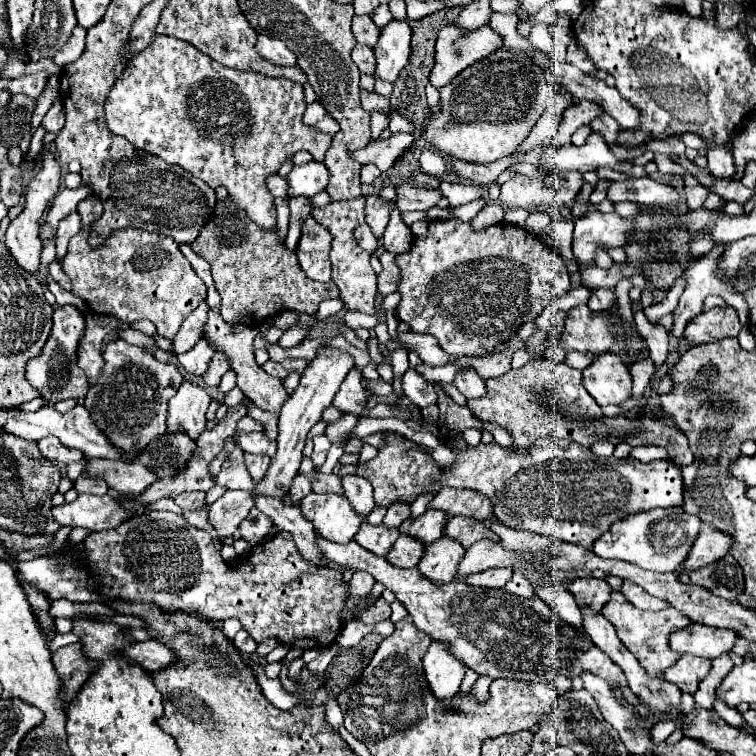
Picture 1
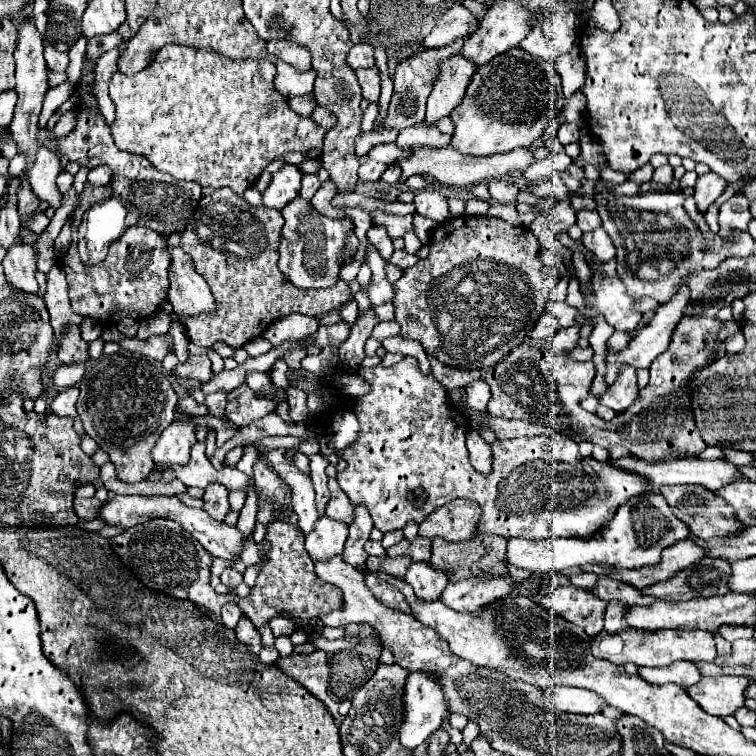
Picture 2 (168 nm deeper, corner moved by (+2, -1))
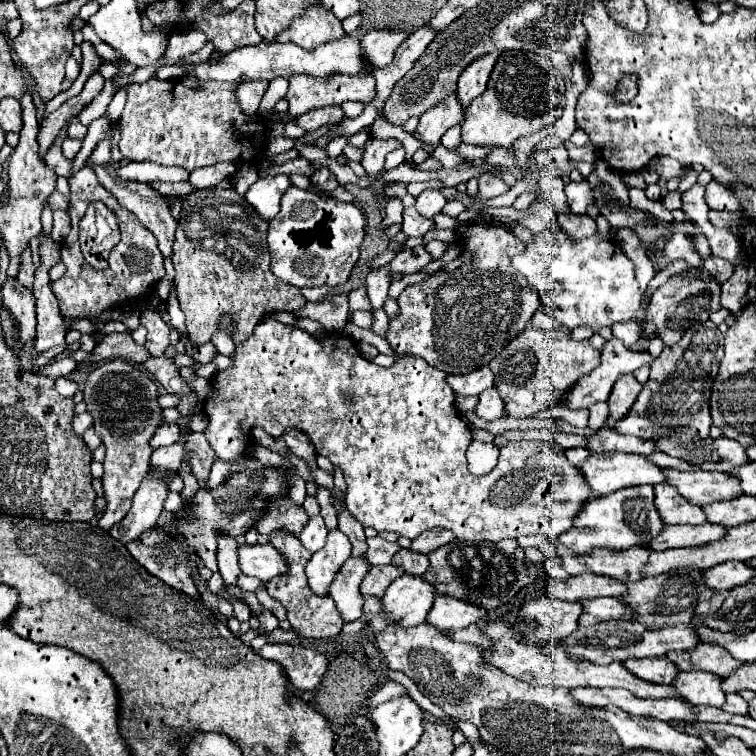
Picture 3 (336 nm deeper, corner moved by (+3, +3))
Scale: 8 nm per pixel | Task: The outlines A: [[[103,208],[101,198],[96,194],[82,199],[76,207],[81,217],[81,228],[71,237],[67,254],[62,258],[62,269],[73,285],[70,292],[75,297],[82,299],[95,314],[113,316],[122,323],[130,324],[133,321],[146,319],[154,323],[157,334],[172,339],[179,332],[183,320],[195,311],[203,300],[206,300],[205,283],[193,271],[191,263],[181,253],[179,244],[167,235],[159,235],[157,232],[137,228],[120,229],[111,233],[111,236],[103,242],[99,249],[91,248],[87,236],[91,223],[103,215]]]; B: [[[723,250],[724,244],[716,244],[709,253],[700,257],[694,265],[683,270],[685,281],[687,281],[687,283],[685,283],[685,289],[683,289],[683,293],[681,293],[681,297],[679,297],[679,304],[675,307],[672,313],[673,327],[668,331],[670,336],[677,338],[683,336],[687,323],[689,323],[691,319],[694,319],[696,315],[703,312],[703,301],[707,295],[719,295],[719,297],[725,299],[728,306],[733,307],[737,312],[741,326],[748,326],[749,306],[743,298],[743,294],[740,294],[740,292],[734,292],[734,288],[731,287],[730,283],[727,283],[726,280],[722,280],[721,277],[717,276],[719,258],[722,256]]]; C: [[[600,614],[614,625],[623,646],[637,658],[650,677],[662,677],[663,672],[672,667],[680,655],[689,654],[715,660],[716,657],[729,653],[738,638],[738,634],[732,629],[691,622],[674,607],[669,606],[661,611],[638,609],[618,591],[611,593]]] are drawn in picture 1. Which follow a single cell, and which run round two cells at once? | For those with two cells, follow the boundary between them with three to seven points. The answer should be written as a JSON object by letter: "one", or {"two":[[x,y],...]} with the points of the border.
{"A":"one","B":"one","C":{"two":[[691,622],[675,630],[668,637],[668,646],[679,655]]}}

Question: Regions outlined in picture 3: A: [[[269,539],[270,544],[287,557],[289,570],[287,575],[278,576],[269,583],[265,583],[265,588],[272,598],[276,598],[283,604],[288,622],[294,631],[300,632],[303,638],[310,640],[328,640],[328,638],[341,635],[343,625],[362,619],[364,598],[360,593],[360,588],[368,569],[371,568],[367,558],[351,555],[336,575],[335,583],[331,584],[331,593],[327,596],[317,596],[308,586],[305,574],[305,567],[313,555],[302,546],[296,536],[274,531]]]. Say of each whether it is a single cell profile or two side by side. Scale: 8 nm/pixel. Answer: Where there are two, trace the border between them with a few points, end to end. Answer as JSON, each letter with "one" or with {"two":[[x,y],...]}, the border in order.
{"A":{"two":[[329,594],[335,609],[343,624]]}}

